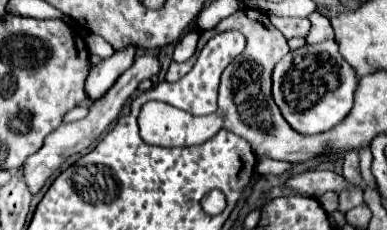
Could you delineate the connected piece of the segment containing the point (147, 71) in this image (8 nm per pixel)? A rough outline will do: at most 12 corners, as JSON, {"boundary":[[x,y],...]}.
{"boundary":[[156,51],[136,57],[84,119],[62,123],[24,161],[32,195],[68,157],[86,151],[140,81],[162,71]]}

